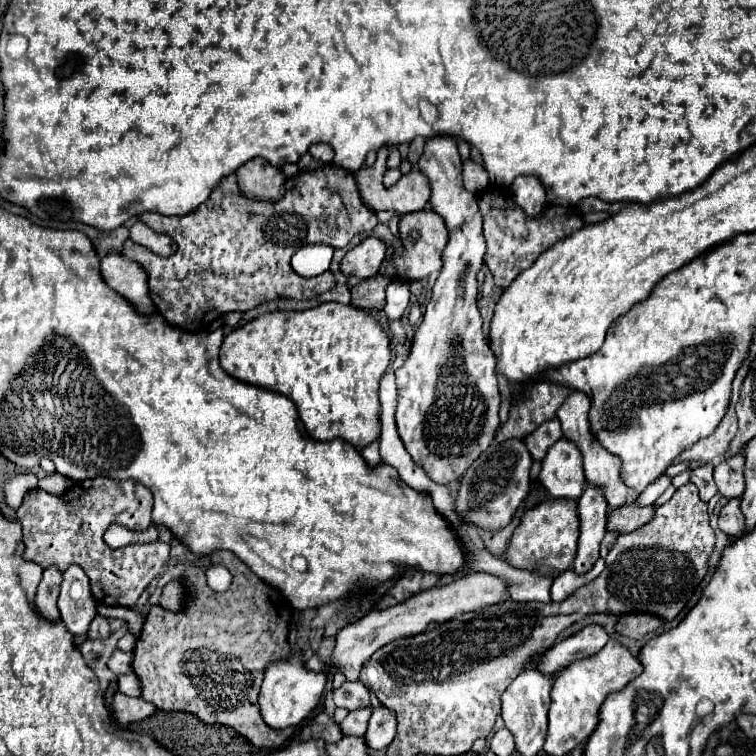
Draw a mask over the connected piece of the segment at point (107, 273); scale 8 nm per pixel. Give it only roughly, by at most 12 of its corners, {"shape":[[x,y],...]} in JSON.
{"shape":[[119,253],[101,259],[111,289],[153,311],[147,275],[139,263]]}

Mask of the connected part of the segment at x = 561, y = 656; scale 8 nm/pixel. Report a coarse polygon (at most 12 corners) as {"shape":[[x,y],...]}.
{"shape":[[587,625],[543,655],[549,675],[597,653],[609,641],[601,625]]}

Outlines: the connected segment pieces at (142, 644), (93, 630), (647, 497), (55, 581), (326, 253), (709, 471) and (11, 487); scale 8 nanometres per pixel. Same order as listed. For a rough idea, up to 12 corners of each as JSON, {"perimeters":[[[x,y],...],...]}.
{"perimeters":[[[231,551],[225,593],[181,575],[135,643],[163,711],[285,745],[259,711],[265,665],[291,653],[291,603]],[[95,615],[87,637],[109,637],[109,623],[101,615]],[[663,473],[639,495],[641,505],[651,505],[669,485]],[[47,567],[37,587],[35,605],[51,621],[57,609],[61,571]],[[305,245],[291,267],[303,277],[329,269],[333,247]],[[701,465],[691,471],[691,481],[699,497],[709,501],[717,493],[713,465]],[[33,473],[11,477],[5,485],[7,503],[17,509],[29,489],[37,487]]]}

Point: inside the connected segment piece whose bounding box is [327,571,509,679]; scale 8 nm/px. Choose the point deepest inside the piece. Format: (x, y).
(358, 641)

